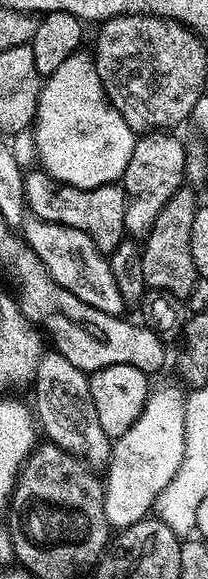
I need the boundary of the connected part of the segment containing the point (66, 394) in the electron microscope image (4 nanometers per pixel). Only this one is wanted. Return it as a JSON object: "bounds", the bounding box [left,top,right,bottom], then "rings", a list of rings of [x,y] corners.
{"bounds":[33,350,112,467],"rings":[[[52,350],[45,353],[38,364],[33,388],[36,394],[34,412],[45,437],[91,467],[103,467],[110,459],[112,440],[100,427],[87,373],[68,362],[57,350]]]}

